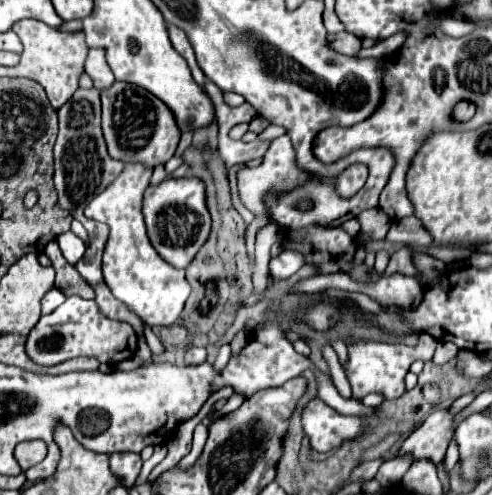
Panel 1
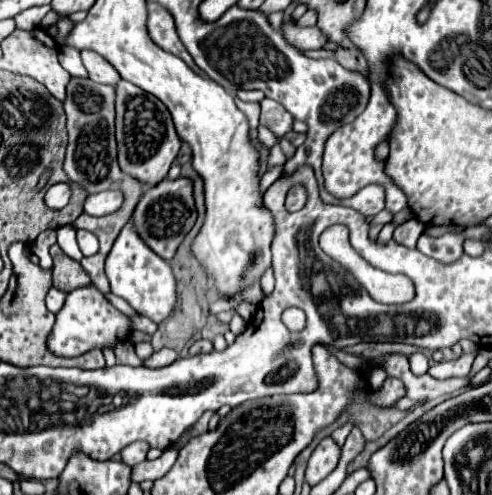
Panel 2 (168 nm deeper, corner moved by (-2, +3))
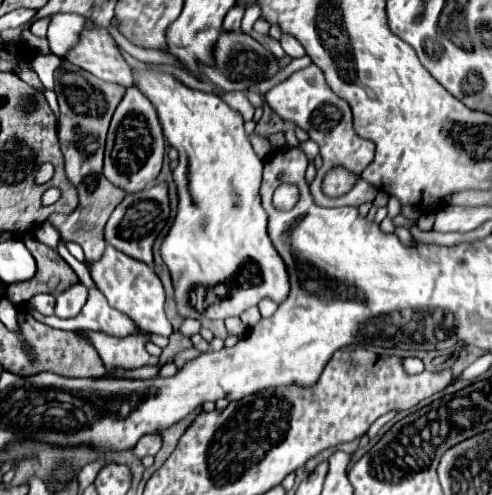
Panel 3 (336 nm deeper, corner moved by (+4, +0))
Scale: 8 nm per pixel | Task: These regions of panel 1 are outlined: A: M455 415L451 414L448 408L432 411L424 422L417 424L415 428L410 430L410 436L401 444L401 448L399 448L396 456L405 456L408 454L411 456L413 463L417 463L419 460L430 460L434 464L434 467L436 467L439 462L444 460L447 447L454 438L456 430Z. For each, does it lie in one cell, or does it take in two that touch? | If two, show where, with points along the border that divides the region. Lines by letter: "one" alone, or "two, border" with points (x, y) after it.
A: one

